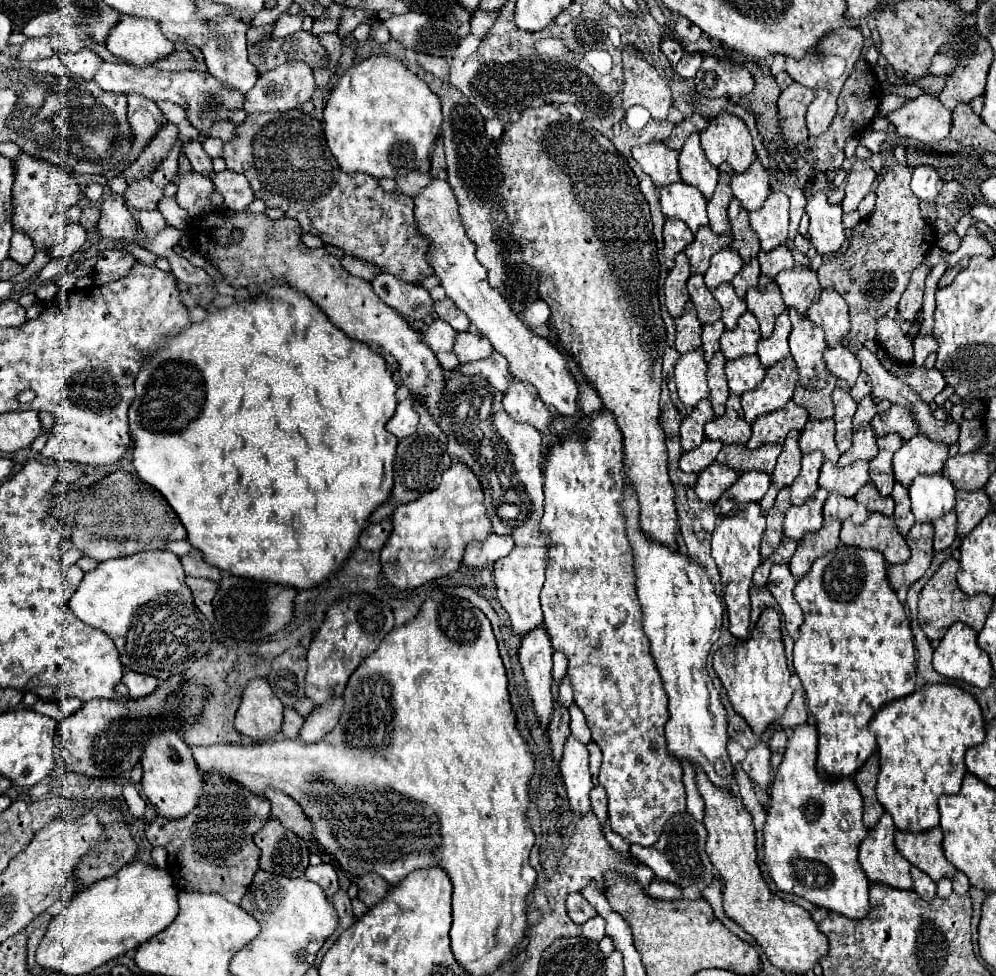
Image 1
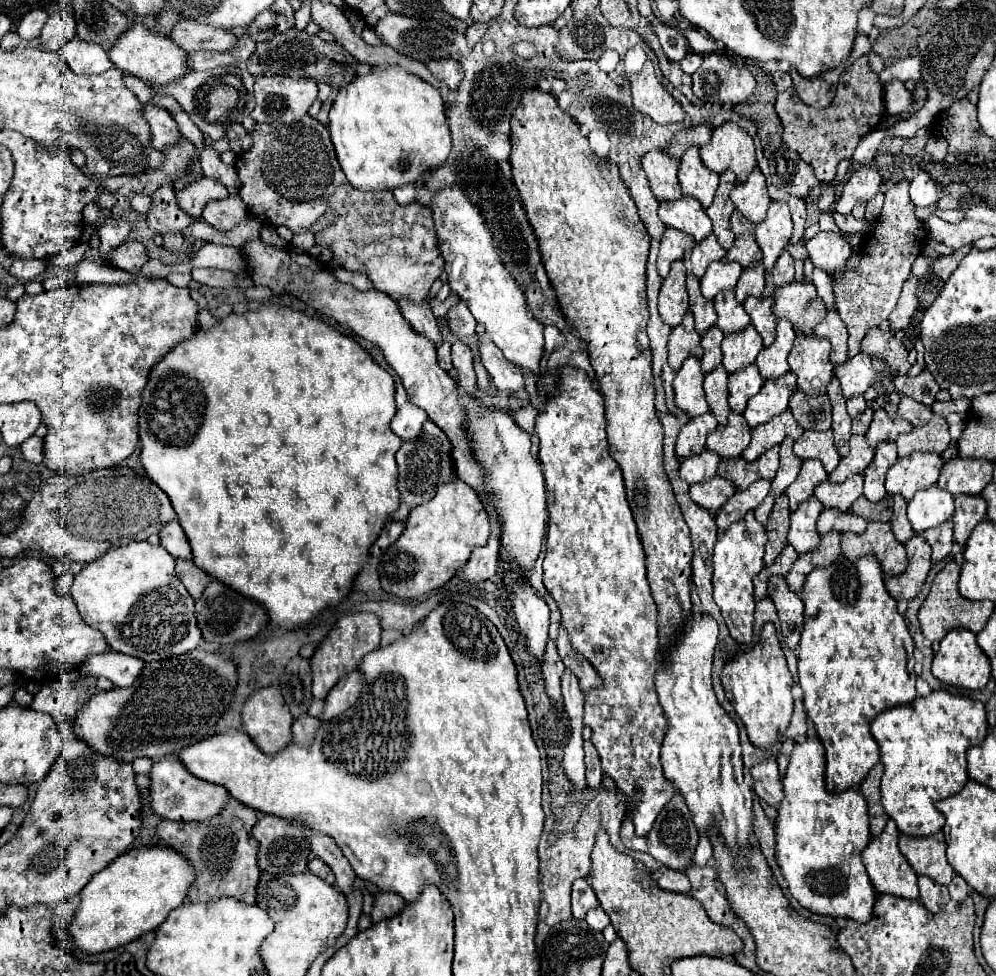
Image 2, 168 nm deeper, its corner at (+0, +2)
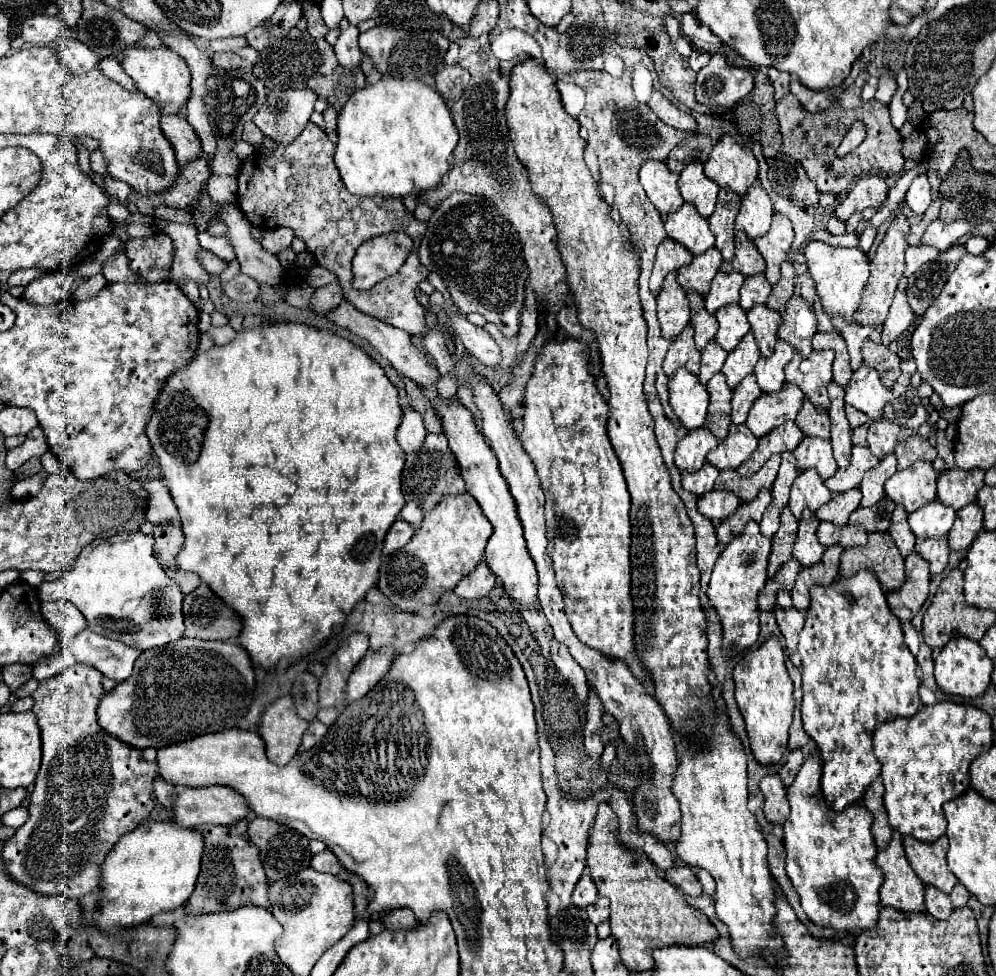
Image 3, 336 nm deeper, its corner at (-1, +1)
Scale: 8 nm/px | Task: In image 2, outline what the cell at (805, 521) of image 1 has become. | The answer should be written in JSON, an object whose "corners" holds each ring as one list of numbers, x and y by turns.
{"corners":[[811,496,807,502,799,504,799,508,791,514,791,530,789,530,789,544,799,552,807,554,819,546,819,532,815,522,823,510,823,504]]}

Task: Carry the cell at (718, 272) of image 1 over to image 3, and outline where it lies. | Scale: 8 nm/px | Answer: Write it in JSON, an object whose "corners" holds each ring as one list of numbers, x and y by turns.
{"corners":[[716,273,708,295,704,295,706,311,716,313,724,305,738,303,738,299,740,299,738,291,742,287,742,281,744,281,744,275,740,275,740,273]]}

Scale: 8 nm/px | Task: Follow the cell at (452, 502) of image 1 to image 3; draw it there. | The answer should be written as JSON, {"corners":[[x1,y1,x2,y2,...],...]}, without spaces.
{"corners":[[444,495,444,499,440,499,428,515,424,515,422,525,416,529,412,539,382,563,378,589,402,611,418,613,430,609,448,589,454,589,458,581,482,561,490,535,492,525,472,495]]}

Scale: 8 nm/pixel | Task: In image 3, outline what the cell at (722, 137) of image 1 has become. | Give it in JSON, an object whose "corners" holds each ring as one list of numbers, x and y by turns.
{"corners":[[724,135,704,163,704,173,710,179,716,179,720,187,730,187,738,195,744,195,758,177,758,161,752,149,746,149,730,135]]}

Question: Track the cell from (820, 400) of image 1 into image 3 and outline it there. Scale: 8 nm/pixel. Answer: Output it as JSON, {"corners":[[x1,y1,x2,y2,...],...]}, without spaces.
{"corners":[[804,399,802,409,794,421,804,435,816,435,822,439,830,439,830,417,828,411,818,409,814,403]]}

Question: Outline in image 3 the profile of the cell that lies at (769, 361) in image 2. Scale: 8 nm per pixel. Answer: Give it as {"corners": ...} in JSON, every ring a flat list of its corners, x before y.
{"corners":[[778,339,774,353,770,357,762,357,756,363,754,375,758,379,758,385,764,393,776,393,784,385,784,365,792,359,792,345,784,343,784,339]]}

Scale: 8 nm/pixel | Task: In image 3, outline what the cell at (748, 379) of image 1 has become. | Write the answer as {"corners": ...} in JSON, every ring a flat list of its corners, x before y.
{"corners":[[746,375,744,381,732,391,731,400,731,420,732,423,744,423,748,417,748,411,752,407,752,403,762,395,756,377,754,375]]}

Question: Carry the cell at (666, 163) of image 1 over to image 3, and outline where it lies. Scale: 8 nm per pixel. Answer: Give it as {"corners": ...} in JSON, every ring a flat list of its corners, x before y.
{"corners":[[644,161,640,167,640,183,662,215,676,211,684,203,678,189,678,175,664,161]]}

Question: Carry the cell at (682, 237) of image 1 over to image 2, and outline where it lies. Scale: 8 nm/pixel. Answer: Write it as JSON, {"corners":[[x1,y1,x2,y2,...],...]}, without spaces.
{"corners":[[667,228,661,238,661,248,657,256,657,272,661,278,669,272,669,266,673,260,681,260,685,250,691,250,695,246,695,240,689,234,679,234,677,230]]}

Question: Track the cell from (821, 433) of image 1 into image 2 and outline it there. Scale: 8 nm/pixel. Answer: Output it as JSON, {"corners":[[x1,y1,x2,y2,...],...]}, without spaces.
{"corners":[[805,430,803,436,795,442,793,450,801,460,809,460,809,458,821,460,827,474,831,474,839,464,839,454,837,454,837,450,833,446,831,430,827,430,827,432]]}

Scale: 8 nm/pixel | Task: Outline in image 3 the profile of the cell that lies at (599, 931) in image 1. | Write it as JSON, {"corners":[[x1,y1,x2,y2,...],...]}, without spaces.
{"corners":[[598,897,598,901,596,901,594,905,588,905,588,907,586,907,586,913,588,913,588,919,590,919,594,925,600,925,600,923,608,921,608,915,610,915,608,899,606,899,606,897]]}

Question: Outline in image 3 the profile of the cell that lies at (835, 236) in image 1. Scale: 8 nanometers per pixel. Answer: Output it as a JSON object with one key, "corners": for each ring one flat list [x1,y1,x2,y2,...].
{"corners":[[810,241,804,249,806,263,810,269,810,275,816,283,816,291,822,299,822,305,828,315,840,315,848,323,852,319,852,313,858,309,864,285,868,281,868,259,860,249,844,249,844,247,830,247,822,241]]}

